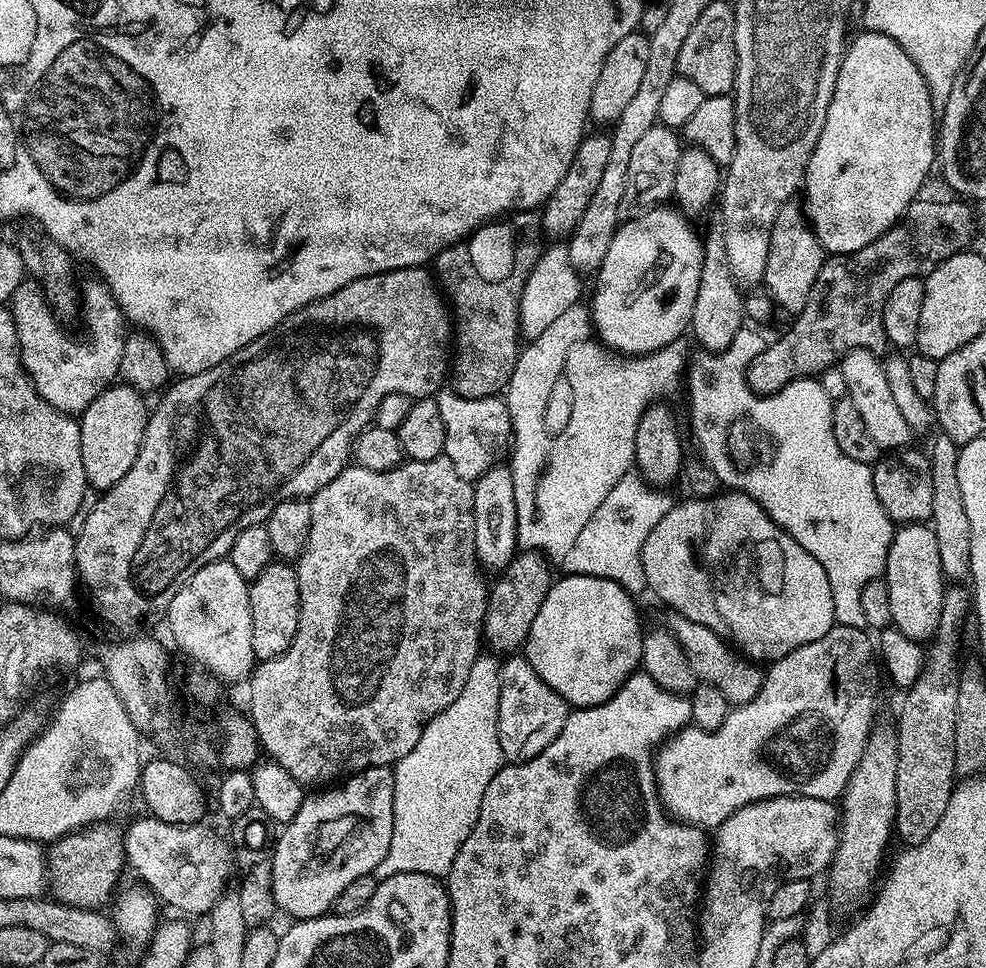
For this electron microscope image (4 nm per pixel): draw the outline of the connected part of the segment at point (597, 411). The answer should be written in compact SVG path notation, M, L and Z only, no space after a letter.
M575 306L563 311L556 322L551 323L542 334L529 339L521 347L520 355L516 357L516 365L506 389L506 403L512 419L512 435L514 437L514 443L510 448L510 456L512 452L510 467L514 478L514 502L516 503L516 542L521 549L541 553L556 562L563 559L566 552L570 550L570 546L577 541L583 526L590 521L590 516L594 514L594 510L602 505L602 500L606 498L606 494L610 493L616 480L623 478L633 467L636 458L634 434L638 430L638 422L644 413L652 407L654 402L661 398L668 398L664 396L670 395L679 384L681 387L682 377L685 375L686 365L690 360L690 355L688 356L687 350L684 349L684 343L683 339L678 339L673 344L668 344L656 352L640 354L635 358L625 358L601 344L599 339L594 338L594 325L589 309Z

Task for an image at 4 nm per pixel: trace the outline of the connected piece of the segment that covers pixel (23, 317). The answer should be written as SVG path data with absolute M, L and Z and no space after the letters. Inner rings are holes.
M26 278L20 283L20 288L14 290L10 301L14 326L21 333L28 332L29 336L20 334L16 338L20 347L20 364L36 387L38 395L50 402L50 406L60 412L83 414L90 402L94 402L94 398L105 392L120 375L122 346L126 335L124 314L120 311L119 304L110 302L103 283L96 282L96 285L82 296L83 307L86 312L88 308L89 312L88 328L92 331L92 344L87 344L84 340L67 336L60 329L61 321L52 315L44 295L37 295L37 288L35 280ZM31 339L36 340L36 348Z

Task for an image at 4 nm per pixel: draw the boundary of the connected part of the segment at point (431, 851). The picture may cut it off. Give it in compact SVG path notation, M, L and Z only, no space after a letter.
M490 654L476 657L458 698L424 727L414 749L393 767L394 826L390 849L373 872L377 881L398 873L426 873L437 878L445 877L453 866L462 842L469 837L470 830L477 821L478 811L481 810L486 788L504 764L497 730L498 701L501 694L500 664L494 659L496 658Z

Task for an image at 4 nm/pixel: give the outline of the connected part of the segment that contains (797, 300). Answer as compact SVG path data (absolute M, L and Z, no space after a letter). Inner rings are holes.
M789 202L778 210L774 226L770 230L770 254L766 254L766 270L762 281L773 305L789 314L797 314L809 304L811 287L818 278L826 259L824 247L818 242L812 225L803 207L796 202ZM766 286L766 287L765 287Z

